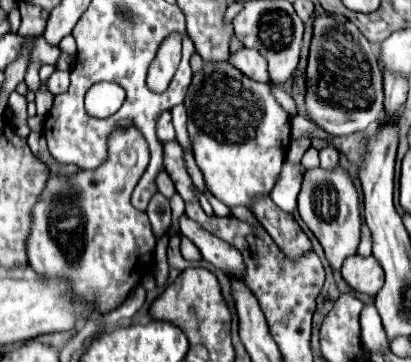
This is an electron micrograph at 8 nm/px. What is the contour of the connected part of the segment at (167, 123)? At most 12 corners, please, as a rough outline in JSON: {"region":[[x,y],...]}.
{"region":[[170,112],[158,116],[156,134],[160,142],[176,138]]}

